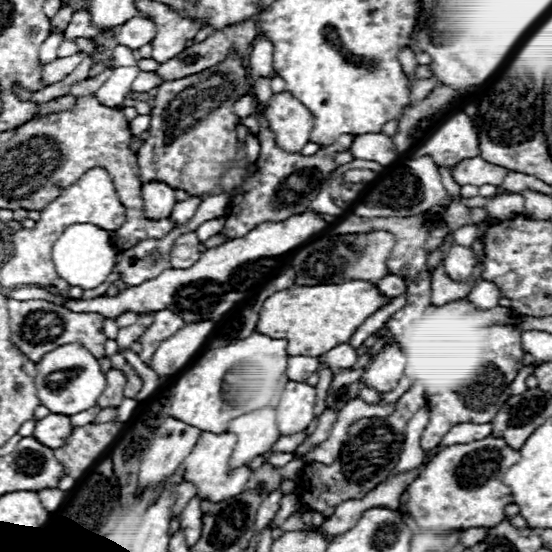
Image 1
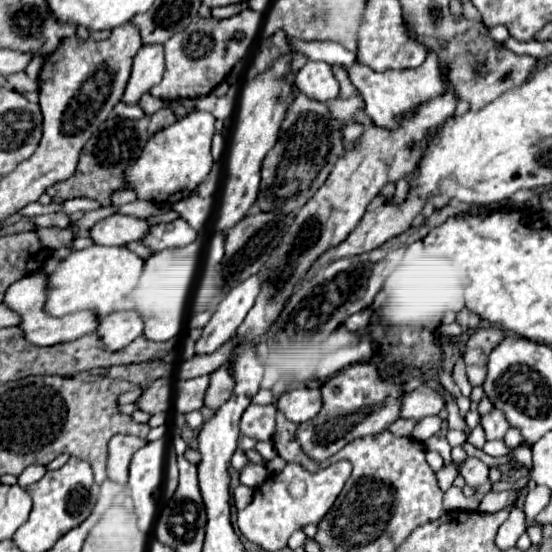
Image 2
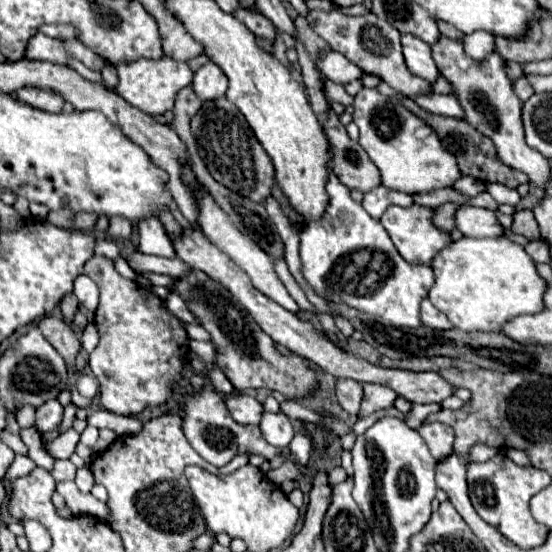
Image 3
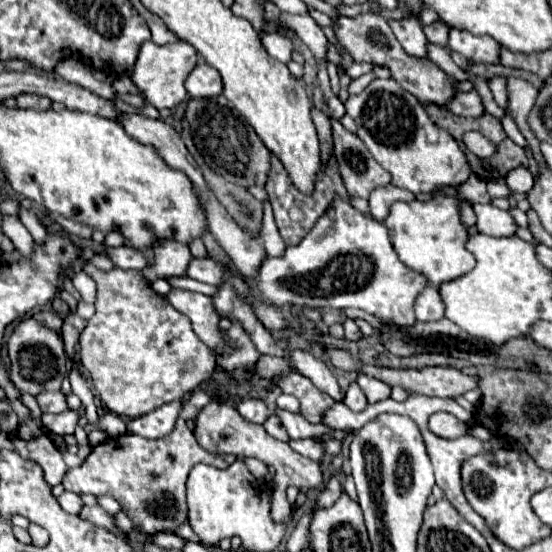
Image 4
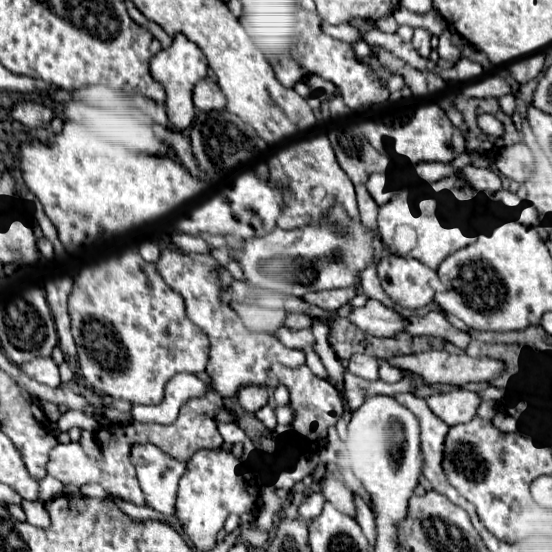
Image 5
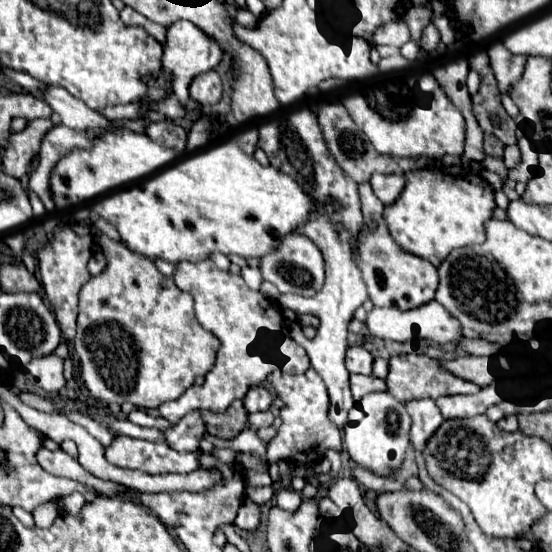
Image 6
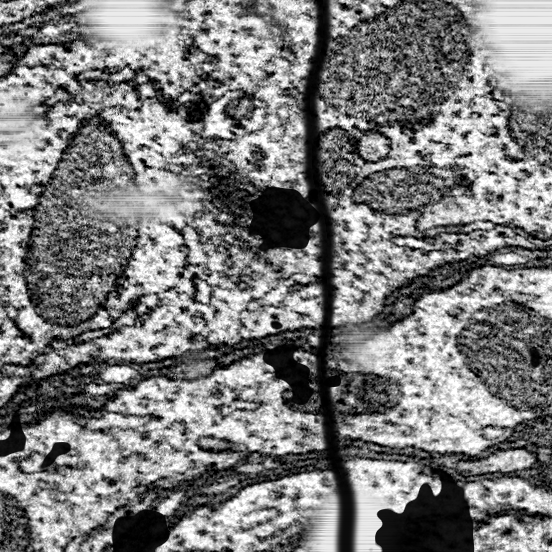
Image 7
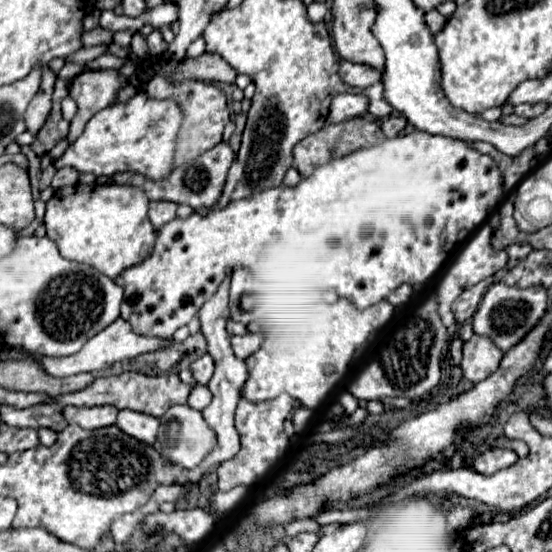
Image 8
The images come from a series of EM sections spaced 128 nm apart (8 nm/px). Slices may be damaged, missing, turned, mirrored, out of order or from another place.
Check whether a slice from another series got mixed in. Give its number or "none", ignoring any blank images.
7

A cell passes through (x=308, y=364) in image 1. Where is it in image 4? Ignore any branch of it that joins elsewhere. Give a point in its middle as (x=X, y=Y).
(x=429, y=237)

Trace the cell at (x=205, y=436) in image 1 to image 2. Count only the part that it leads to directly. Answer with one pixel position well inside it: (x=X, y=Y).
(x=25, y=298)

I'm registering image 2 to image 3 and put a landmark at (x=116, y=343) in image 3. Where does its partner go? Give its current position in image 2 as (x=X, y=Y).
(x=424, y=340)

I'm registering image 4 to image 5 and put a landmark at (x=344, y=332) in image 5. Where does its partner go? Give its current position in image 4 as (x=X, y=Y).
(x=350, y=345)

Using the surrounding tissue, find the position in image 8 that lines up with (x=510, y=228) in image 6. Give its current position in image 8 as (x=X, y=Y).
(x=42, y=246)

